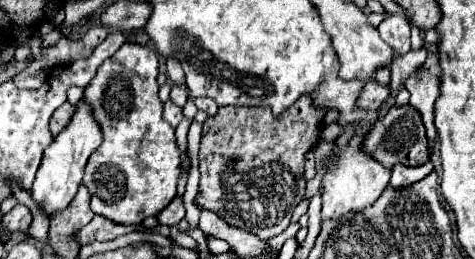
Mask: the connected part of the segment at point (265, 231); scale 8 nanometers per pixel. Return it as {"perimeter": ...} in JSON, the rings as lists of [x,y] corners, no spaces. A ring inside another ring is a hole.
{"perimeter":[[[302,95],[282,115],[274,117],[270,109],[262,107],[220,107],[216,117],[208,117],[202,129],[198,169],[200,169],[200,193],[194,203],[222,217],[228,225],[250,231],[260,239],[272,239],[282,233],[292,219],[292,211],[304,199],[304,155],[318,141],[318,125],[324,119],[324,111],[318,111],[308,95]]]}

